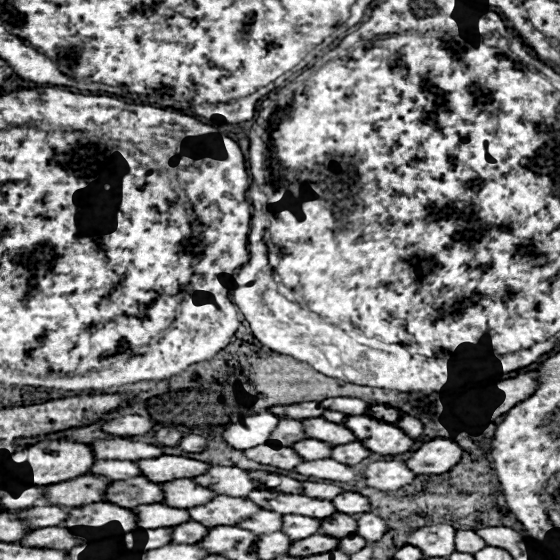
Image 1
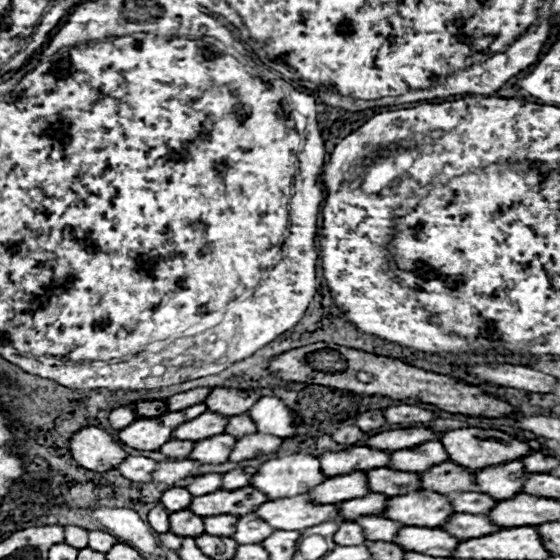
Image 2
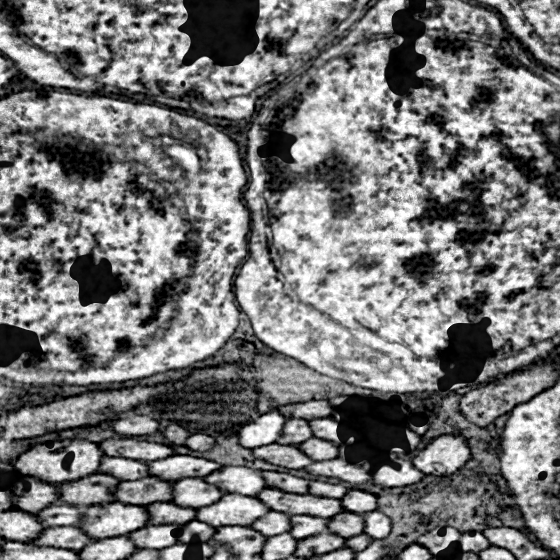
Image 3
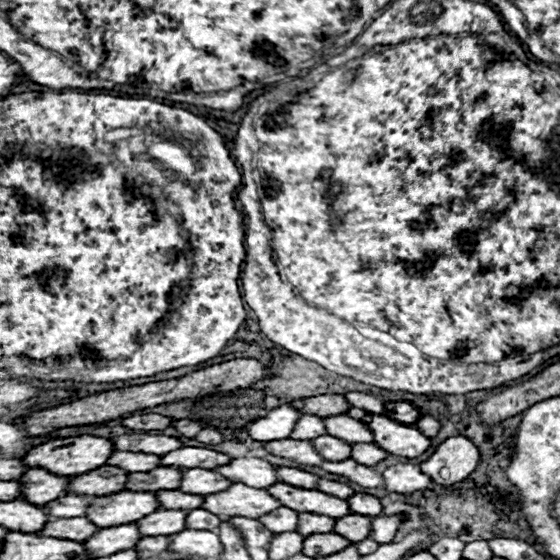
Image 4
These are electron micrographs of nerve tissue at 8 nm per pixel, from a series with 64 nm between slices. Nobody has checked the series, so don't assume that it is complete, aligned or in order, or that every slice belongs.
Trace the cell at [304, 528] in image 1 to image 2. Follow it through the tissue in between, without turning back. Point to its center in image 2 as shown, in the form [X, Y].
[224, 526]

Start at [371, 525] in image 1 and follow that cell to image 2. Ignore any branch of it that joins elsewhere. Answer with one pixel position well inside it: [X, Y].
[157, 519]

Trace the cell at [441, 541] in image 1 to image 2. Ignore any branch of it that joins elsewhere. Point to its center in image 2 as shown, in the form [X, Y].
[102, 542]

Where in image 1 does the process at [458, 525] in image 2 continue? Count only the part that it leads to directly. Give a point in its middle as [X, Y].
[56, 538]

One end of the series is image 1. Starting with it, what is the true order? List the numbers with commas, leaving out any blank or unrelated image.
1, 3, 4, 2

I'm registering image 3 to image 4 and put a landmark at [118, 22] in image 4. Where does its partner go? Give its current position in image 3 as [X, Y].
[127, 28]

